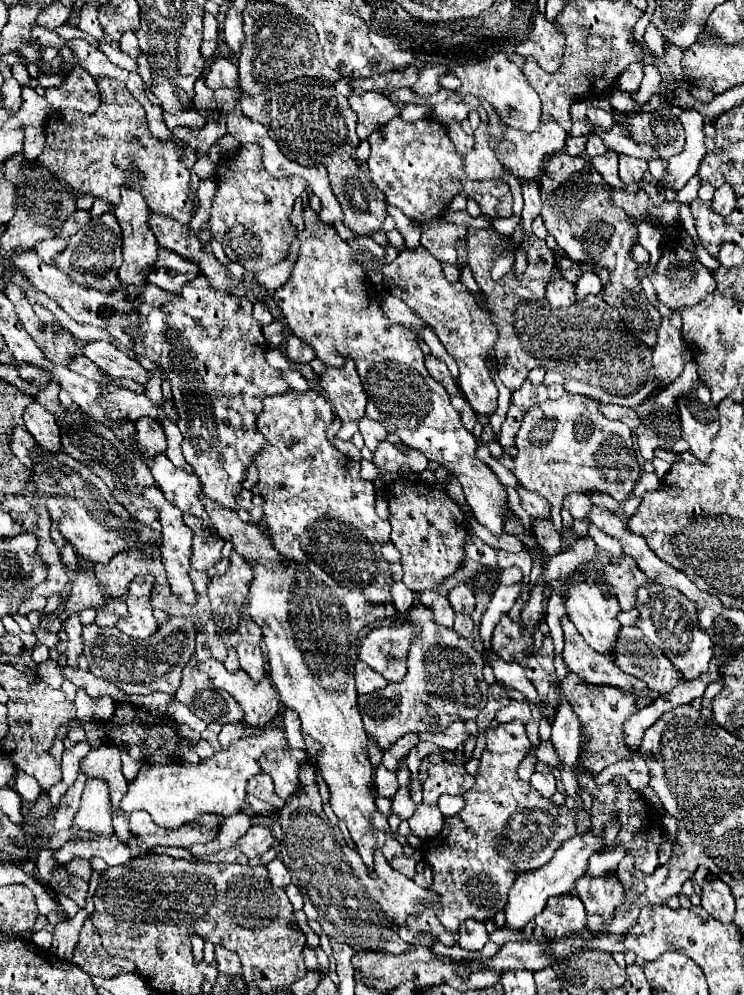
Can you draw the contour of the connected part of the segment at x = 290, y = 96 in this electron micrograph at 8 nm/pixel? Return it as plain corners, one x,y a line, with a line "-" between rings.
296,77
284,85
268,89
256,97
244,95
240,109
252,121
262,123
270,137
278,143
286,159
302,167
324,165
338,203
344,209
344,225
358,235
378,231
386,219
386,197
372,185
368,177
368,163
356,157
356,113
350,109
348,99
334,89
334,81
326,77

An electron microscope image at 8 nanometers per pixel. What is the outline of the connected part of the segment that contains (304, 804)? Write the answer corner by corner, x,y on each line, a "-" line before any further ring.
308,737
308,765
300,771
302,791
288,799
278,815
278,823
284,831
280,841
280,859
290,869
292,883
304,897
304,913
308,919
320,923
330,941
346,943
354,951
368,949
392,955
408,953
410,945
404,943
396,931
408,921
408,917
418,917
426,909
424,903
438,909
438,893
416,885
412,879
392,869
382,853
374,855
374,875
370,875
358,851
346,845
340,829
332,829
326,813
322,811
314,769
310,767
310,757
316,757
318,751
320,745

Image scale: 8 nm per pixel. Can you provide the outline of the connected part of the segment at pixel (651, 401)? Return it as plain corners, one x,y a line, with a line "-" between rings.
690,361
684,365
684,373
672,385
660,389
658,393
648,395
640,405
632,407
636,413
640,413
640,421
644,421
640,429
634,429
634,439
646,461
654,459
656,449
668,449
672,443
680,439
680,413
676,413
676,397
684,397
684,393
690,393
692,389
696,389
696,381
698,381
696,363

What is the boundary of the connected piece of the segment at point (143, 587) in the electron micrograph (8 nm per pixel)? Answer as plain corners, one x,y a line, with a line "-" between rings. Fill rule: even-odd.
146,575
146,577
136,577
130,587
128,587
128,617
118,621
118,629
122,633
126,633
132,639
146,639
152,637
152,633
156,633
158,623
152,615
152,605
150,605
150,595
152,595
152,585
154,585
154,577

